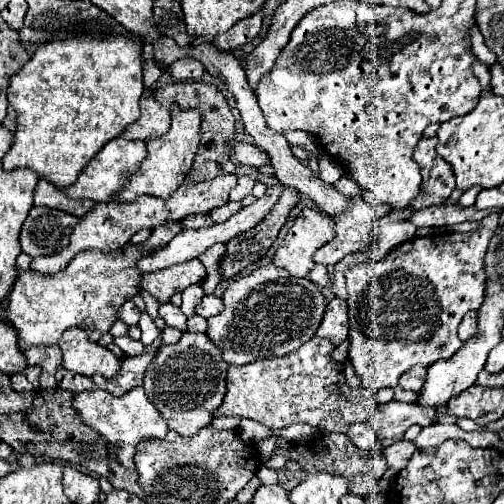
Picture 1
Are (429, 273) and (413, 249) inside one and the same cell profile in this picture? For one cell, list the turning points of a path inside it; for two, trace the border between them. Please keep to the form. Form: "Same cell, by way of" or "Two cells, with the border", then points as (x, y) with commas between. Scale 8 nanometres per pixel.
Same cell, by way of (424, 259)

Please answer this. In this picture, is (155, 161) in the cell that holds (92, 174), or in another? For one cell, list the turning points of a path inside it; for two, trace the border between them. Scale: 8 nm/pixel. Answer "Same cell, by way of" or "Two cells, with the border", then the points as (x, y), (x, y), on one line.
Two cells, with the border (112, 200), (128, 183), (129, 177), (141, 167), (142, 160), (147, 154), (146, 141)

